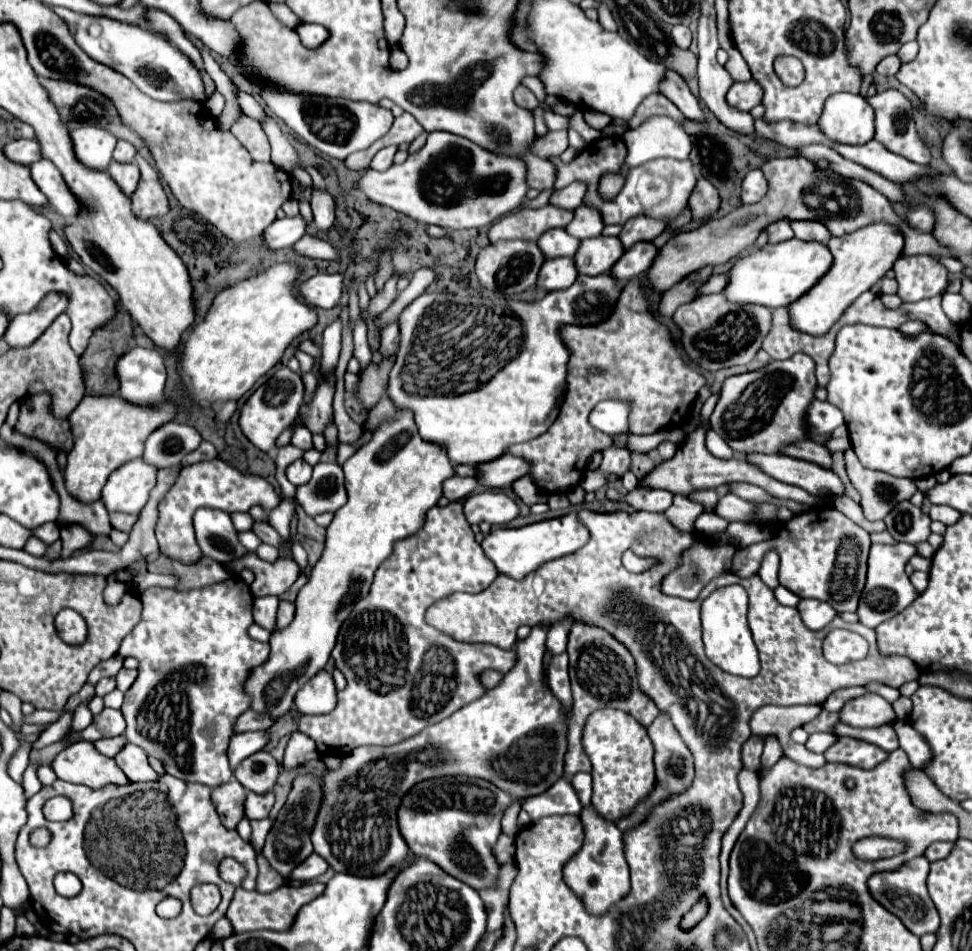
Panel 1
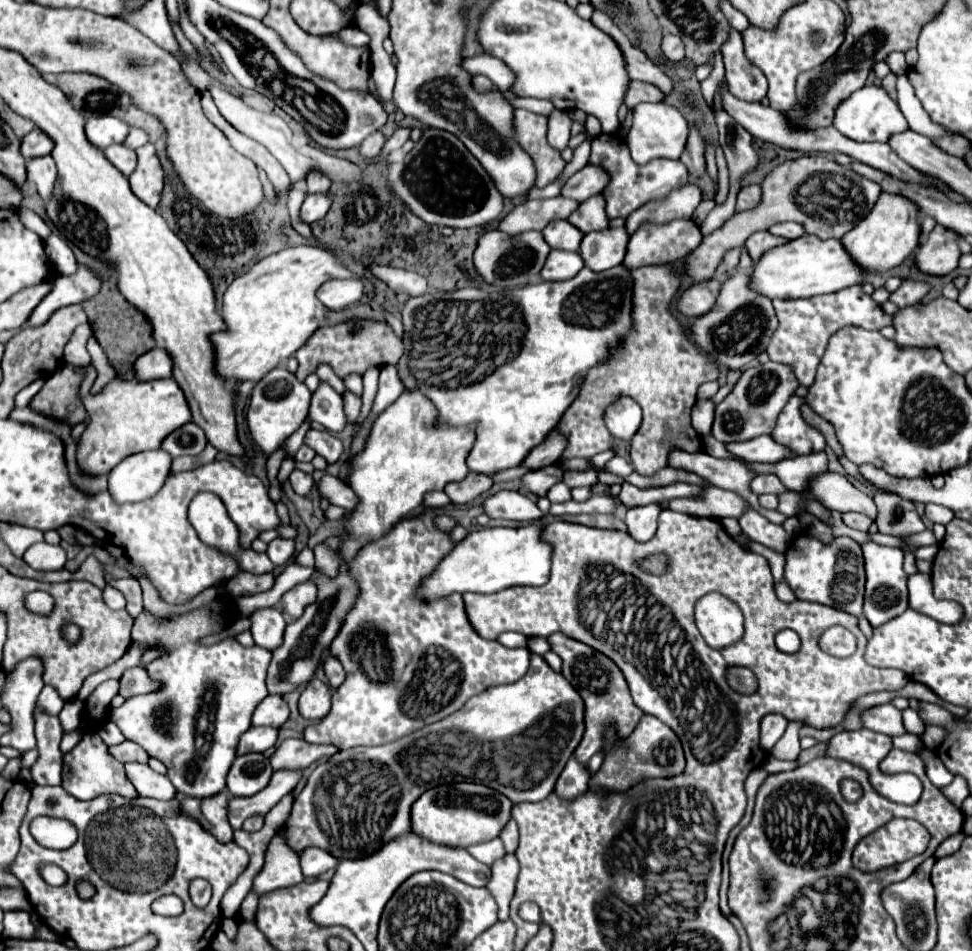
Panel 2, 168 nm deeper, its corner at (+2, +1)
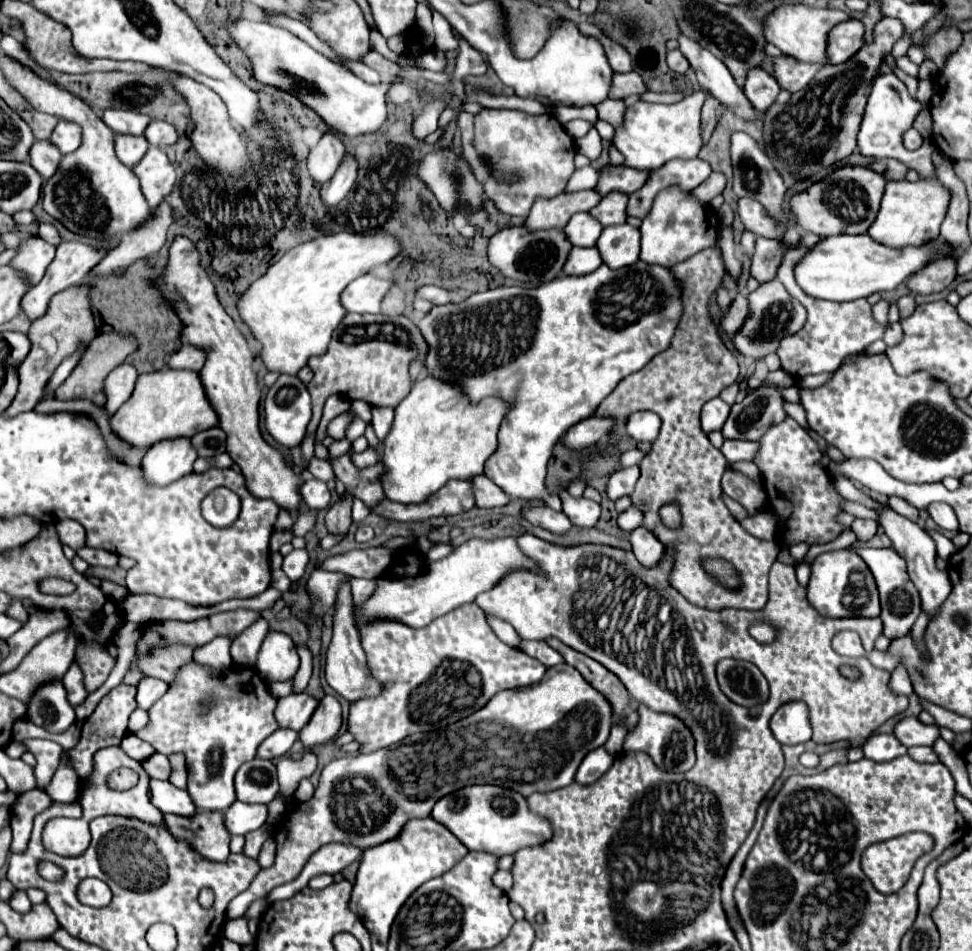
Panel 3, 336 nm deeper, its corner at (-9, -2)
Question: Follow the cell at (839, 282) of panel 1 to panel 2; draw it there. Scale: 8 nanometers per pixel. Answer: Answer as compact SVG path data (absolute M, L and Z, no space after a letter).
M883 192L879 196L879 202L875 204L875 210L871 210L871 214L863 222L859 222L859 226L847 232L841 238L841 244L851 260L863 270L863 274L871 276L891 270L899 266L919 246L917 206L903 196Z

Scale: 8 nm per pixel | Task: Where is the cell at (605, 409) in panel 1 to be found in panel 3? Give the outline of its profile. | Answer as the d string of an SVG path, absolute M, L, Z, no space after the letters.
M636 411L628 417L626 431L636 439L636 441L654 441L660 431L660 417L652 411Z

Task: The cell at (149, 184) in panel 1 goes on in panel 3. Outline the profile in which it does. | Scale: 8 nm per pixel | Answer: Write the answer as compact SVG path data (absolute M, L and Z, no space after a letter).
M150 147L148 153L138 161L138 165L132 167L132 171L138 177L142 195L152 209L166 199L176 181L176 171L172 163L168 161L166 153L156 147Z

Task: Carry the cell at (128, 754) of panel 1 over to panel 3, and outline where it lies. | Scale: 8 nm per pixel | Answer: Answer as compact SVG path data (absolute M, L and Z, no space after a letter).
M150 781L150 799L162 813L194 817L196 805L190 801L188 791L176 789L170 781Z

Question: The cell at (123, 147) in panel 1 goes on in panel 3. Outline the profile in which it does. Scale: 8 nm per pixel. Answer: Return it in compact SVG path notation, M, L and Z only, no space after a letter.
M152 121L146 129L146 139L148 143L152 145L172 145L178 141L178 133L176 133L176 127L168 121Z

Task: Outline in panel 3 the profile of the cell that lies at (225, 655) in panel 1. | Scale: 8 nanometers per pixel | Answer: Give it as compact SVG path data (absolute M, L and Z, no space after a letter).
M198 663L186 665L182 669L182 677L178 677L178 685L172 685L168 693L150 707L150 725L136 733L140 739L148 741L158 753L184 753L186 761L190 761L188 773L188 793L194 805L202 811L224 811L236 801L234 793L234 775L240 765L252 761L260 743L270 737L278 729L278 721L274 719L276 699L268 693L266 683L252 669L234 669L228 667L220 677L212 677L208 667Z

